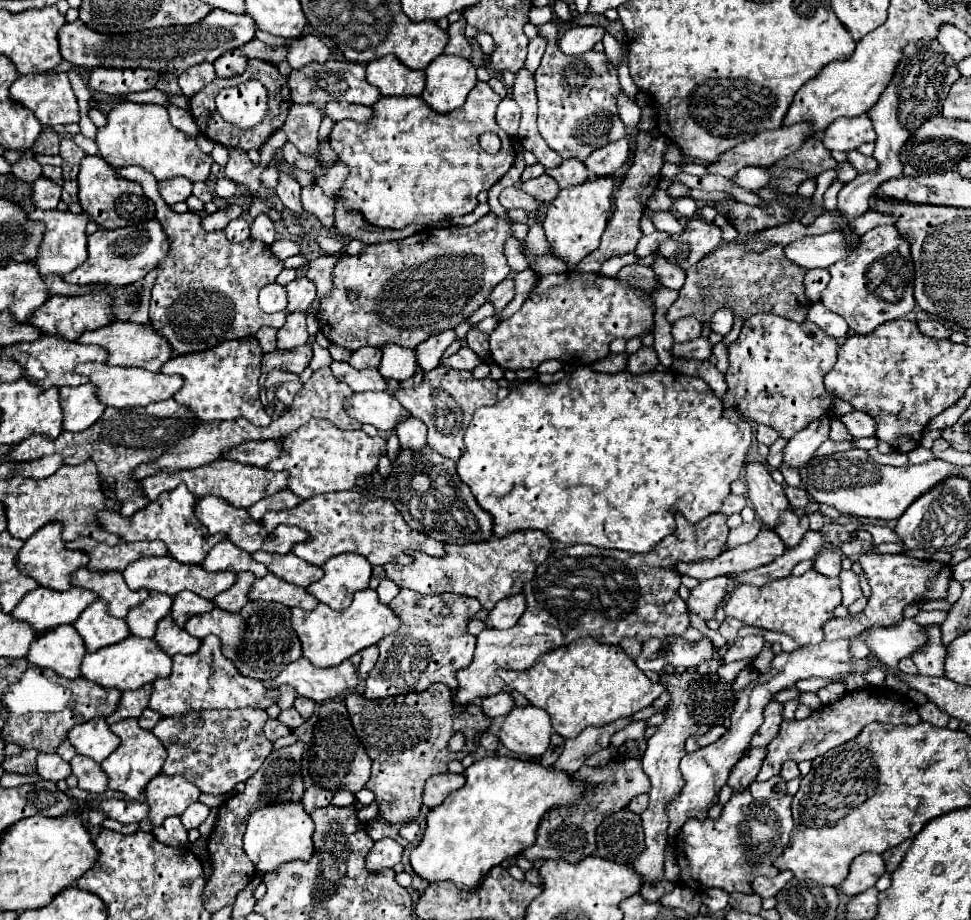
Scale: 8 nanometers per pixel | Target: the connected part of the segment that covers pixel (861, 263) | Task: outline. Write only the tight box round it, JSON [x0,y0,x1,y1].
[820,226,916,334]

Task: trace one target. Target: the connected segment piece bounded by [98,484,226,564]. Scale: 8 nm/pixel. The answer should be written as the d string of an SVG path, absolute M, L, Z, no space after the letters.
M180 484L172 492L162 492L154 502L150 502L146 508L138 510L134 516L124 518L116 510L102 510L98 512L98 522L118 536L122 536L126 542L138 542L138 540L162 540L168 546L168 554L176 558L178 562L186 564L200 564L210 548L214 548L218 542L226 538L226 534L208 534L208 530L200 524L200 520L194 514L196 498L188 492L186 484Z

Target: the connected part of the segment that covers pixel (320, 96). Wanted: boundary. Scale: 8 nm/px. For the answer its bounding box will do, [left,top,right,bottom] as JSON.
[288,60,380,106]

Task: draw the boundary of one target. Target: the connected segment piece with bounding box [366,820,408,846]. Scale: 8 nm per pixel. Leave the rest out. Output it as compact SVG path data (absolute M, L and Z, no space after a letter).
M372 820L366 824L366 832L374 838L374 840L382 840L382 838L394 838L396 842L400 842L402 846L408 846L408 842L398 834L398 826L392 826L384 820Z

